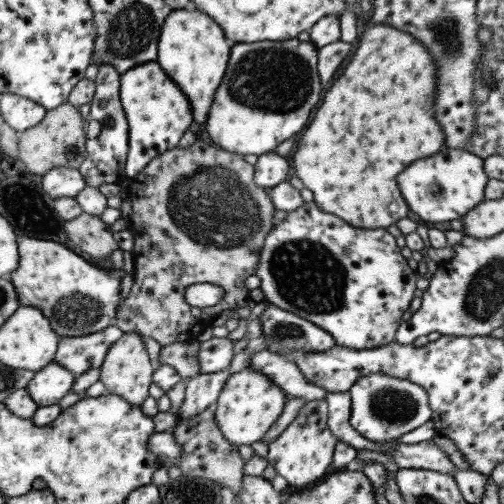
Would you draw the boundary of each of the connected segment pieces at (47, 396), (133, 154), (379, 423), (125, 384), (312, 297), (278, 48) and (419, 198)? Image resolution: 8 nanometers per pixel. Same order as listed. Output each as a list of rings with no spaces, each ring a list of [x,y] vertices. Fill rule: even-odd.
[[[52,362],[33,373],[25,390],[39,407],[55,404],[69,392],[75,378],[71,372]]]
[[[156,61],[136,64],[129,68],[120,76],[118,98],[125,113],[126,123],[128,124],[128,151],[126,161],[123,165],[125,178],[135,176],[147,163],[157,155],[177,146],[177,141],[181,134],[187,130],[191,124],[191,108],[189,102],[185,100],[181,89],[171,80]]]
[[[373,373],[357,379],[348,393],[350,394],[350,425],[357,434],[370,442],[398,441],[409,430],[425,424],[431,418],[427,393],[423,387],[409,380]]]
[[[135,332],[123,333],[123,336],[109,346],[109,350],[103,357],[99,370],[99,381],[103,383],[108,394],[120,396],[129,404],[140,406],[147,398],[147,390],[151,384],[151,376],[154,368],[149,361],[143,342]]]
[[[313,201],[304,202],[299,208],[287,212],[287,216],[281,222],[275,222],[264,238],[254,272],[260,280],[259,288],[264,294],[263,300],[277,306],[277,308],[284,309],[286,312],[293,313],[294,316],[299,316],[301,319],[311,322],[311,324],[315,324],[333,338],[336,346],[347,349],[375,349],[389,344],[394,341],[395,332],[402,322],[401,316],[403,316],[403,312],[409,309],[409,304],[413,300],[415,279],[417,277],[416,272],[407,265],[406,259],[399,253],[400,248],[395,245],[394,239],[391,234],[387,233],[385,228],[355,228],[353,225],[341,220],[341,217],[319,210]]]
[[[287,39],[281,42],[257,42],[257,44],[241,44],[232,42],[228,56],[227,66],[216,88],[213,102],[209,106],[204,123],[207,136],[221,150],[231,151],[236,154],[263,155],[274,148],[283,140],[294,137],[309,120],[311,110],[317,106],[321,96],[318,72],[316,69],[317,49],[309,41]]]
[[[446,148],[445,152],[437,152],[429,158],[423,158],[423,160],[415,160],[413,164],[409,164],[403,172],[397,174],[397,186],[399,186],[399,192],[401,196],[405,198],[407,206],[411,212],[415,212],[421,220],[427,220],[426,225],[430,225],[435,222],[452,222],[454,225],[458,225],[462,216],[473,207],[476,207],[483,198],[483,188],[485,182],[489,178],[485,176],[482,169],[482,158],[475,156],[473,153],[464,151],[461,149],[449,149]]]

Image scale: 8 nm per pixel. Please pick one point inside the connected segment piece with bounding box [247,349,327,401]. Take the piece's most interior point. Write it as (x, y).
(277, 368)

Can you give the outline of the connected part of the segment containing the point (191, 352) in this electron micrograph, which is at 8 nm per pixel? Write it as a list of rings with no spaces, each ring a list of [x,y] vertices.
[[[194,339],[169,344],[160,348],[157,362],[171,366],[180,379],[191,379],[197,377],[197,373],[199,373],[197,370],[199,369],[199,364],[197,364],[198,350],[199,343]]]

